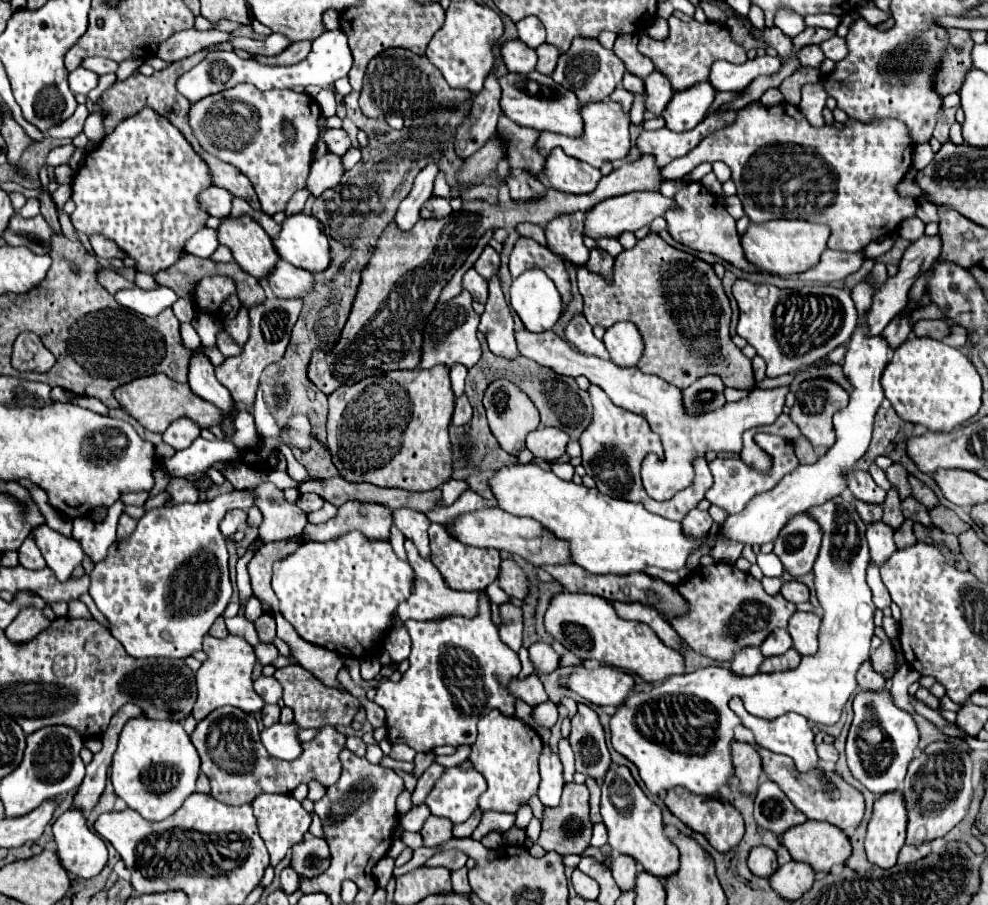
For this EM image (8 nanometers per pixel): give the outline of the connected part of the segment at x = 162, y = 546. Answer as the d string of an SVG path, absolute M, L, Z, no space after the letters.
M236 489L218 495L204 503L182 503L174 507L158 507L148 511L136 531L116 541L108 557L96 563L90 573L90 595L96 607L108 617L110 633L124 645L126 653L136 659L148 657L176 657L184 659L196 649L202 649L202 639L212 627L214 619L224 613L232 597L232 583L228 575L228 551L218 523L230 509L248 509L256 495L250 489Z

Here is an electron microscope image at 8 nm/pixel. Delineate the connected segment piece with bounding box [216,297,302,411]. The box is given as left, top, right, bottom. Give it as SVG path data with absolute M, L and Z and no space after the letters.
M278 297L266 299L264 303L252 307L250 337L248 337L246 345L242 347L242 355L228 357L220 367L216 367L216 379L230 391L230 395L234 397L234 401L240 409L252 411L260 373L268 363L276 363L276 361L280 361L280 357L284 357L284 351L288 347L290 333L300 315L300 309L302 309L302 301L280 301Z

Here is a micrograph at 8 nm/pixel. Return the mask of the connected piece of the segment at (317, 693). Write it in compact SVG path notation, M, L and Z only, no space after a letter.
M288 665L278 669L276 679L282 683L284 687L284 703L286 707L294 709L294 719L298 721L298 725L302 729L310 729L310 727L326 727L326 725L350 725L354 715L360 709L360 699L354 697L348 689L336 689L336 687L328 687L324 685L320 679L316 679L310 671L306 671L302 665Z

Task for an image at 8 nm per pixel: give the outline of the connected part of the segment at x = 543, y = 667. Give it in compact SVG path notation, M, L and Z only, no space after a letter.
M532 643L528 653L530 653L530 661L532 661L536 673L552 673L558 667L560 657L546 643Z

